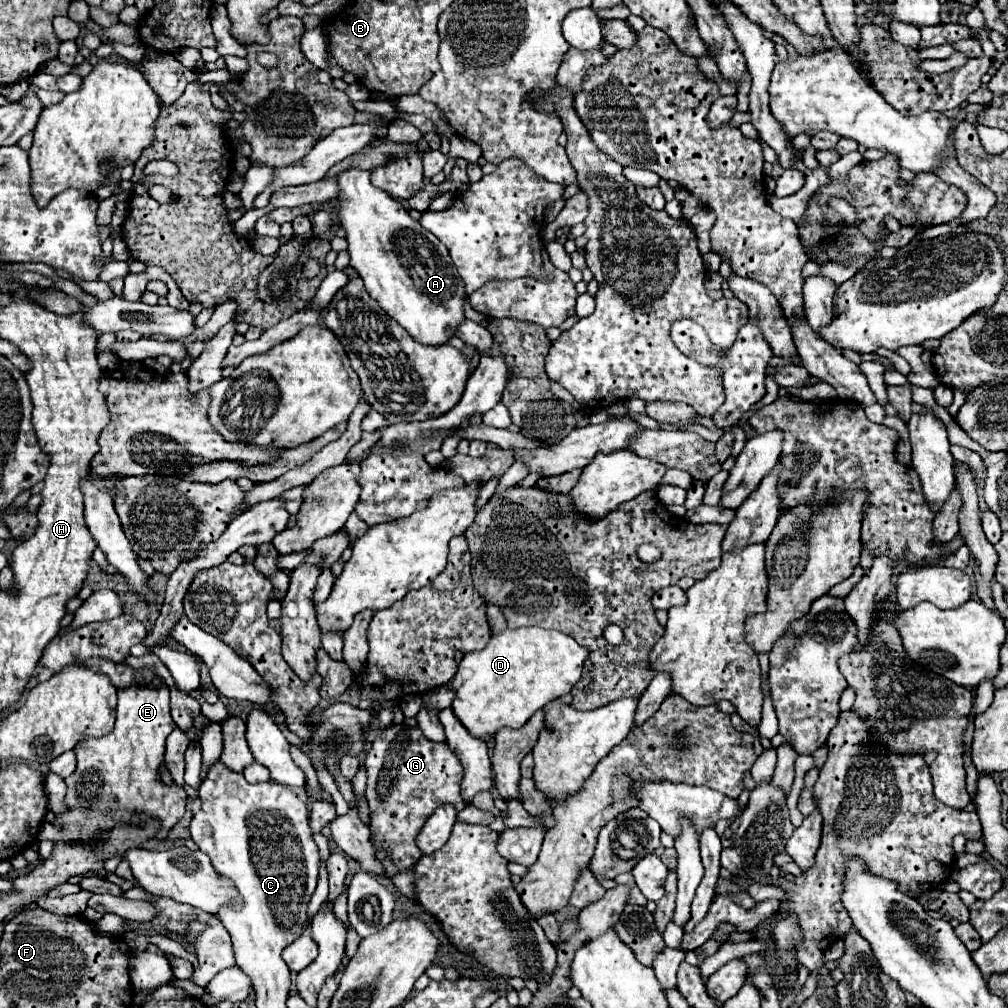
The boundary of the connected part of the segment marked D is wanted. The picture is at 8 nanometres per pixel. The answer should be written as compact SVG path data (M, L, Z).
M520 627L520 629L504 629L500 633L494 633L486 649L464 655L454 679L448 683L450 689L456 693L452 701L454 715L476 739L492 737L502 727L518 729L546 703L572 691L572 687L578 683L582 675L582 665L586 657L588 651L580 647L572 637L566 637L560 631L544 631L540 627Z

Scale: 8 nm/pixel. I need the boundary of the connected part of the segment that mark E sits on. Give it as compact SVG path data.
M136 671L150 681L146 687L132 687L118 691L116 725L110 735L100 739L80 741L74 753L78 759L76 771L66 777L66 813L56 815L56 825L44 823L38 831L38 841L56 843L92 843L104 839L114 825L138 825L146 817L160 821L160 831L156 839L164 839L168 831L186 813L186 791L172 783L166 785L160 777L160 767L164 765L166 737L176 729L170 715L170 691L166 683L152 671Z

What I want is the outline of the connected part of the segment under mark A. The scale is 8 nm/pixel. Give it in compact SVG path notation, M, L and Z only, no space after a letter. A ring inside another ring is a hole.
M350 169L340 175L338 185L340 185L338 219L348 233L346 239L348 239L350 265L362 277L366 291L380 303L380 307L390 317L394 317L408 331L408 335L414 341L420 341L422 345L446 345L456 335L456 329L464 321L466 291L464 281L460 279L444 243L440 243L416 219L412 219L400 201L376 189L370 183L368 171Z

